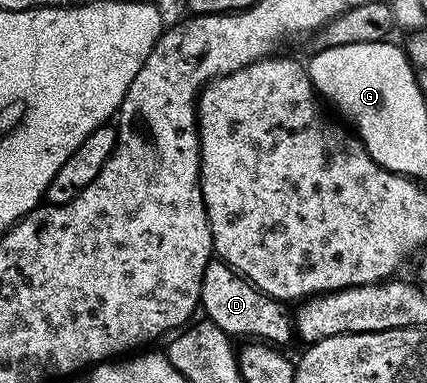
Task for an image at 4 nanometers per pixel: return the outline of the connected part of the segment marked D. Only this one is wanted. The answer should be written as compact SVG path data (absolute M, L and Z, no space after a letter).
M220 258L209 259L207 266L203 270L199 308L203 313L204 319L211 321L215 326L219 326L230 338L245 336L241 338L248 338L253 342L264 342L274 346L285 346L285 343L287 343L289 339L292 341L295 336L295 329L290 313L288 311L285 313L286 305L280 300L263 294L254 284L249 280L243 279L230 264L226 264L225 261Z

